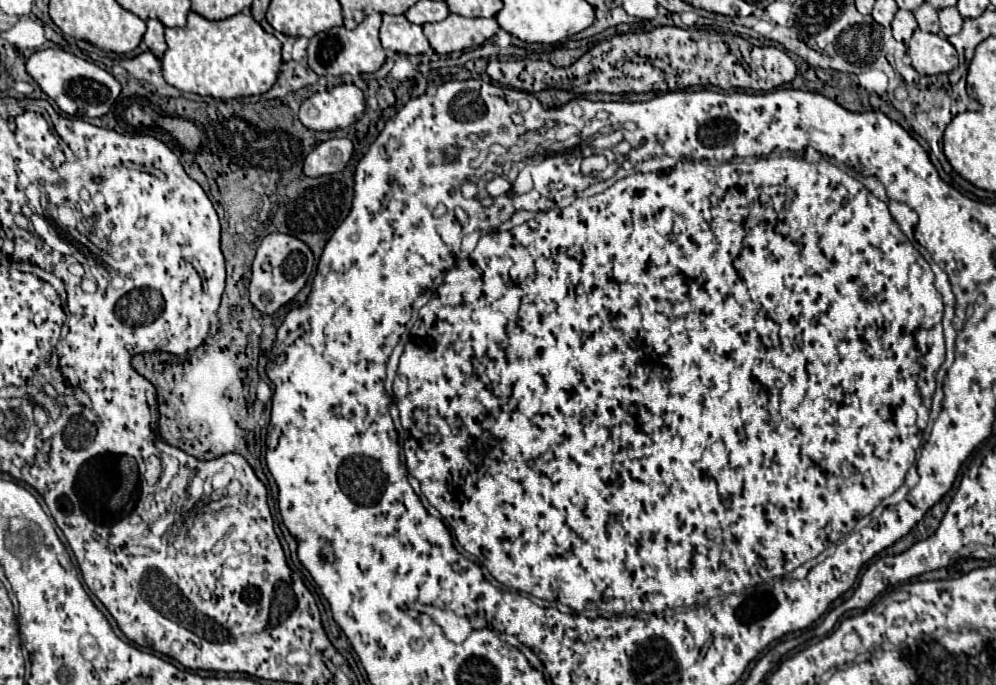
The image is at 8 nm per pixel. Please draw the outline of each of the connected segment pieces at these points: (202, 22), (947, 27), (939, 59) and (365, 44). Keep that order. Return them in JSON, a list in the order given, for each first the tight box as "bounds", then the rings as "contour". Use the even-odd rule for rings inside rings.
[{"bounds":[162,12,282,100],"contour":[[[190,12],[184,28],[166,28],[166,42],[168,50],[162,56],[164,80],[178,90],[220,100],[268,92],[282,64],[280,40],[264,32],[250,12],[240,12],[226,20],[208,20]]]},{"bounds":[938,8,964,38],"contour":[[[944,8],[938,14],[940,14],[940,30],[946,38],[952,34],[958,34],[962,30],[964,20],[956,8]]]},{"bounds":[908,30,958,74],"contour":[[[916,30],[908,44],[912,66],[918,74],[944,74],[958,66],[956,48],[938,34],[926,34]]]},{"bounds":[308,12,386,76],"contour":[[[374,12],[374,14],[366,16],[354,30],[332,28],[332,30],[316,34],[314,38],[310,38],[308,66],[318,76],[342,76],[342,74],[376,72],[386,60],[386,52],[380,46],[380,38],[378,38],[380,22],[382,22],[382,16],[378,12]]]}]

